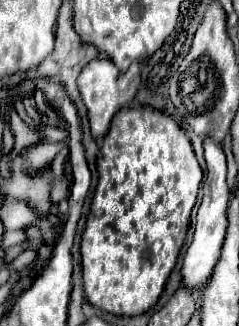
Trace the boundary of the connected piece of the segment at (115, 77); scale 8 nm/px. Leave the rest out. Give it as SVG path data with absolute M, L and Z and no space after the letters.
M95 58L83 68L83 72L77 80L77 86L79 86L85 106L89 110L89 124L91 124L93 138L107 134L111 118L115 116L115 112L121 106L131 104L131 100L135 98L135 92L139 90L139 84L141 84L141 62L131 64L131 68L127 72L119 72L119 68L115 68L115 64L111 64L111 60Z

